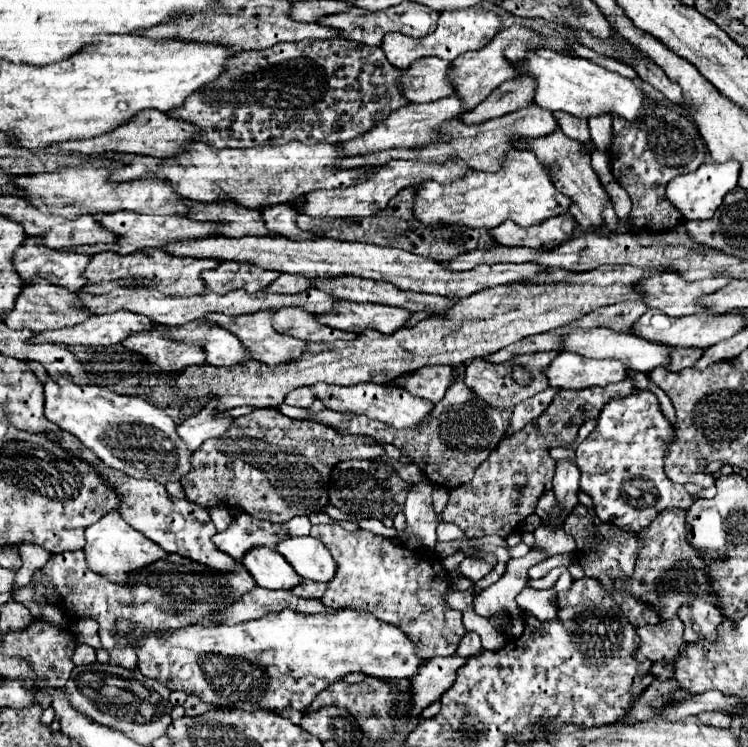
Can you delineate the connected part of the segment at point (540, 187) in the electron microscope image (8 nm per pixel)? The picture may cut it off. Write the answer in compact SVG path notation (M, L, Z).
M513 150L513 154L509 154L509 162L505 162L505 166L491 174L491 172L473 172L467 174L461 182L453 182L449 186L445 184L437 184L437 182L425 182L417 188L417 196L415 196L415 216L425 224L425 226L439 226L439 224L459 224L459 226L485 226L485 228L495 228L499 224L503 224L505 220L513 220L519 226L533 226L533 224L541 224L553 216L565 214L569 210L569 206L573 204L573 200L565 194L561 194L555 184L553 178L549 174L549 168L543 166L537 156L531 150Z

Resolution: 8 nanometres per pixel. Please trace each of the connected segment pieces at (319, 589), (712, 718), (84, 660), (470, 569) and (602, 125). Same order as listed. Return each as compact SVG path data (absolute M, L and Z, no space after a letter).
M303 580L299 586L291 588L293 594L301 596L301 598L321 598L321 594L325 592L325 584L323 582L309 582Z
M709 712L709 714L699 714L699 720L703 724L711 724L717 728L729 728L731 726L731 716L725 712Z
M77 644L73 652L73 664L91 664L95 662L95 650L87 644Z
M465 558L459 566L457 572L465 578L469 578L473 584L477 584L485 574L489 574L489 566L485 566L485 562L477 562L477 558Z
M591 118L589 120L589 130L591 130L591 140L593 146L601 152L607 152L613 140L613 126L611 126L613 118Z

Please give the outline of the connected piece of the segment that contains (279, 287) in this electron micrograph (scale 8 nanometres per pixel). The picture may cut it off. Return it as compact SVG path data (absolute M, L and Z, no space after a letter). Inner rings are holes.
M281 274L269 290L277 294L299 294L301 290L307 290L311 286L311 280L301 276L301 274Z

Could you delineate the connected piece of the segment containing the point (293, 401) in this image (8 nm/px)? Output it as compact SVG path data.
M303 386L303 388L297 388L297 390L289 392L289 394L287 394L287 398L285 398L285 404L301 406L301 408L309 408L309 406L317 400L317 396L315 396L311 390L313 390L313 388Z

